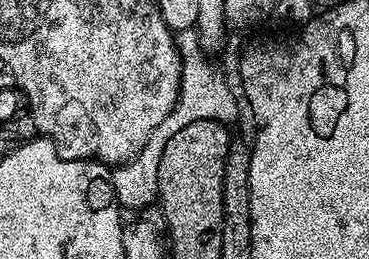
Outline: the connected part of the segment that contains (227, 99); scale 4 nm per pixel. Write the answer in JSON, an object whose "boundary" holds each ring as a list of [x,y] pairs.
{"boundary":[[[196,30],[183,31],[176,36],[177,49],[181,53],[181,96],[177,104],[163,117],[159,129],[151,133],[151,137],[139,149],[139,153],[131,161],[114,166],[111,171],[113,192],[117,198],[117,206],[129,211],[141,211],[158,202],[157,190],[159,189],[159,157],[163,157],[163,149],[167,149],[167,141],[191,125],[194,121],[207,121],[219,119],[222,123],[232,124],[232,119],[237,115],[237,99],[225,80],[225,75],[212,63],[210,56],[201,48],[197,39]]]}

